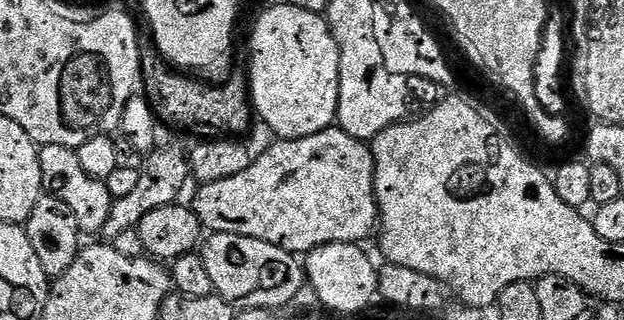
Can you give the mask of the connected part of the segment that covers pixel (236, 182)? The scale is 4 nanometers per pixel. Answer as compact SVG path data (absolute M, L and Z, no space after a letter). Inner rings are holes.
M332 127L317 135L292 141L279 139L274 143L260 157L258 154L241 175L196 188L193 208L204 230L261 239L296 255L306 255L329 243L363 243L370 233L372 236L376 232L379 205L375 202L375 160L368 142L353 139L344 129Z

